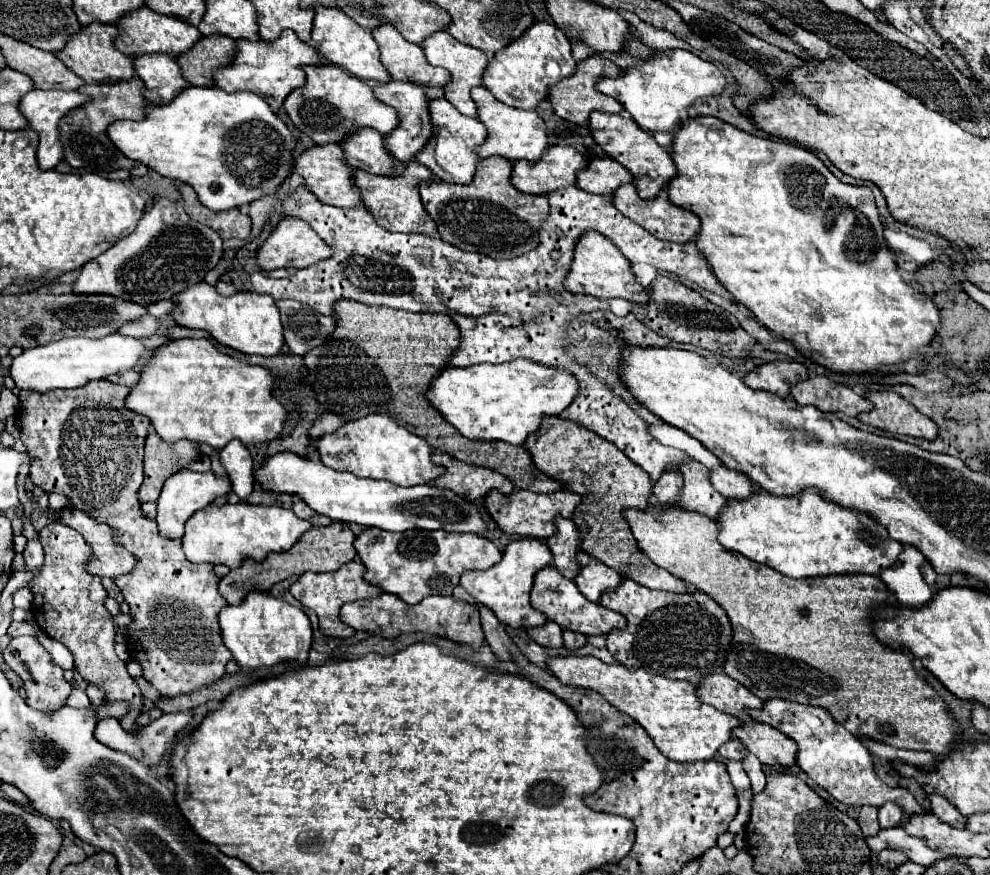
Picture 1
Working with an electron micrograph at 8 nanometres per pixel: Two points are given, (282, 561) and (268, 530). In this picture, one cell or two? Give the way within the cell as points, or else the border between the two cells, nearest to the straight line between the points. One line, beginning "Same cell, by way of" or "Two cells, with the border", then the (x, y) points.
Two cells, with the border (231, 569), (238, 568), (245, 558), (254, 558), (256, 561), (261, 561), (271, 552), (290, 550), (299, 541), (299, 538), (312, 527)

